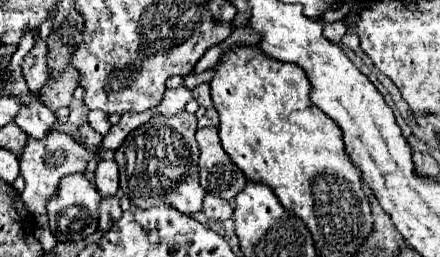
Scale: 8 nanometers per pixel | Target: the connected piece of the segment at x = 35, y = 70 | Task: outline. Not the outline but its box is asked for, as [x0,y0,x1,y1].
[21,36,49,92]

